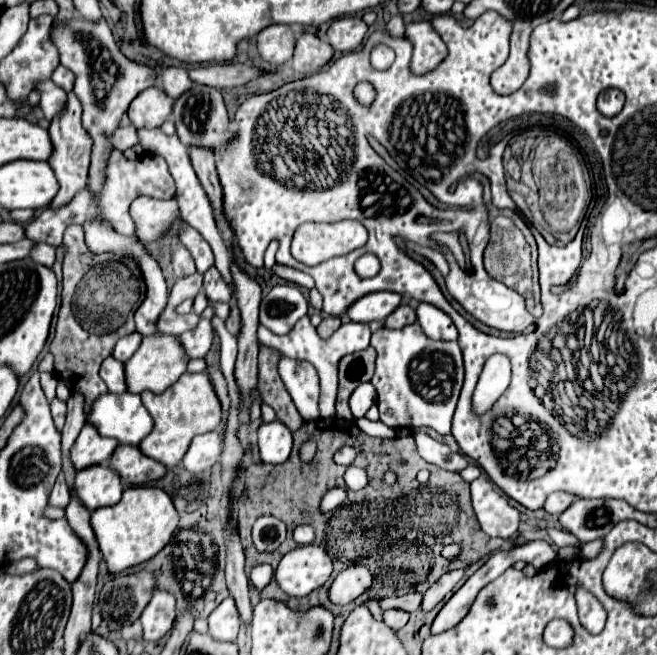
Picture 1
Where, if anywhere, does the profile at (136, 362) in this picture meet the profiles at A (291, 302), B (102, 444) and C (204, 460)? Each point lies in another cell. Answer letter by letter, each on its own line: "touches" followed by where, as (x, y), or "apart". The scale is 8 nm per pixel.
A: apart
B: apart
C: apart

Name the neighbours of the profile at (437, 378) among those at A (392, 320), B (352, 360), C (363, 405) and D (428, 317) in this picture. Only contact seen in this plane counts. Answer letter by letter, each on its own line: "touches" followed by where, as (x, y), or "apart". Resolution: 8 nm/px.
A: touches (399, 327)
B: touches (374, 361)
C: touches (375, 391)
D: touches (432, 338)

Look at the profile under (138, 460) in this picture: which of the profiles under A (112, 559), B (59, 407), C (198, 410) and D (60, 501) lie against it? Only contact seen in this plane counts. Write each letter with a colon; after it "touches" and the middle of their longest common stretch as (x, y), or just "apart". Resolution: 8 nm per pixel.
A: touches (140, 485)
B: apart
C: touches (151, 458)
D: apart

